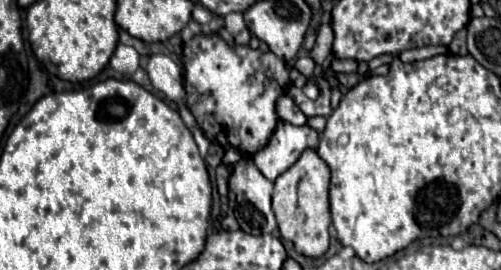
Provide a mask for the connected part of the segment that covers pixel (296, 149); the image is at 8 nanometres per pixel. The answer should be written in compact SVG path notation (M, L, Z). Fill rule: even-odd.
M279 120L273 136L269 138L269 144L257 150L251 158L259 172L273 182L279 174L297 162L303 150L315 150L317 142L319 134L311 126L295 126Z

